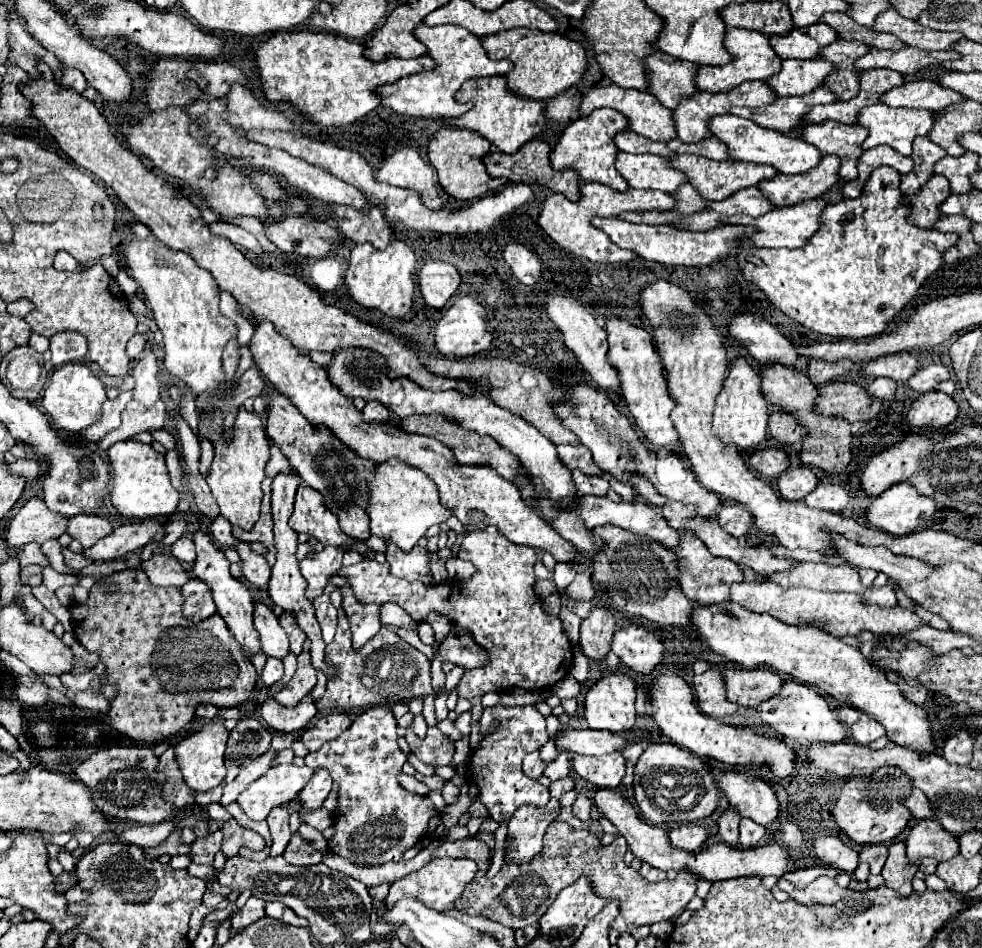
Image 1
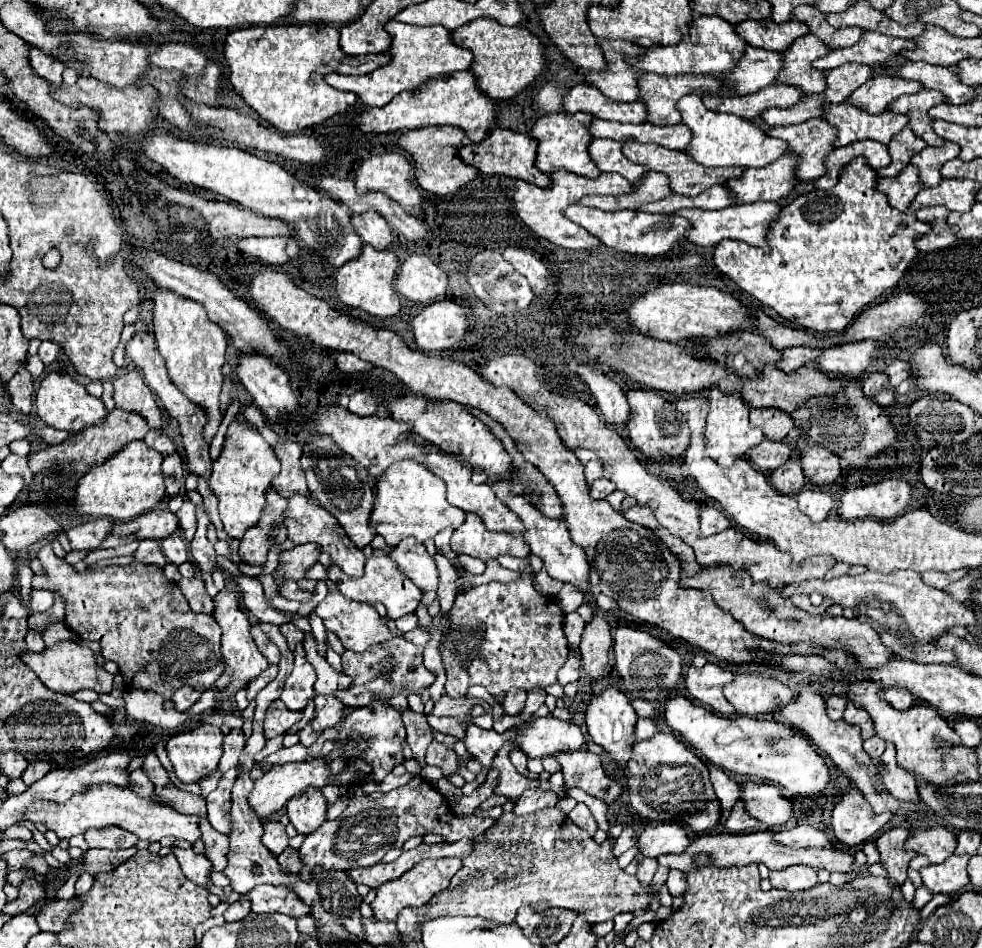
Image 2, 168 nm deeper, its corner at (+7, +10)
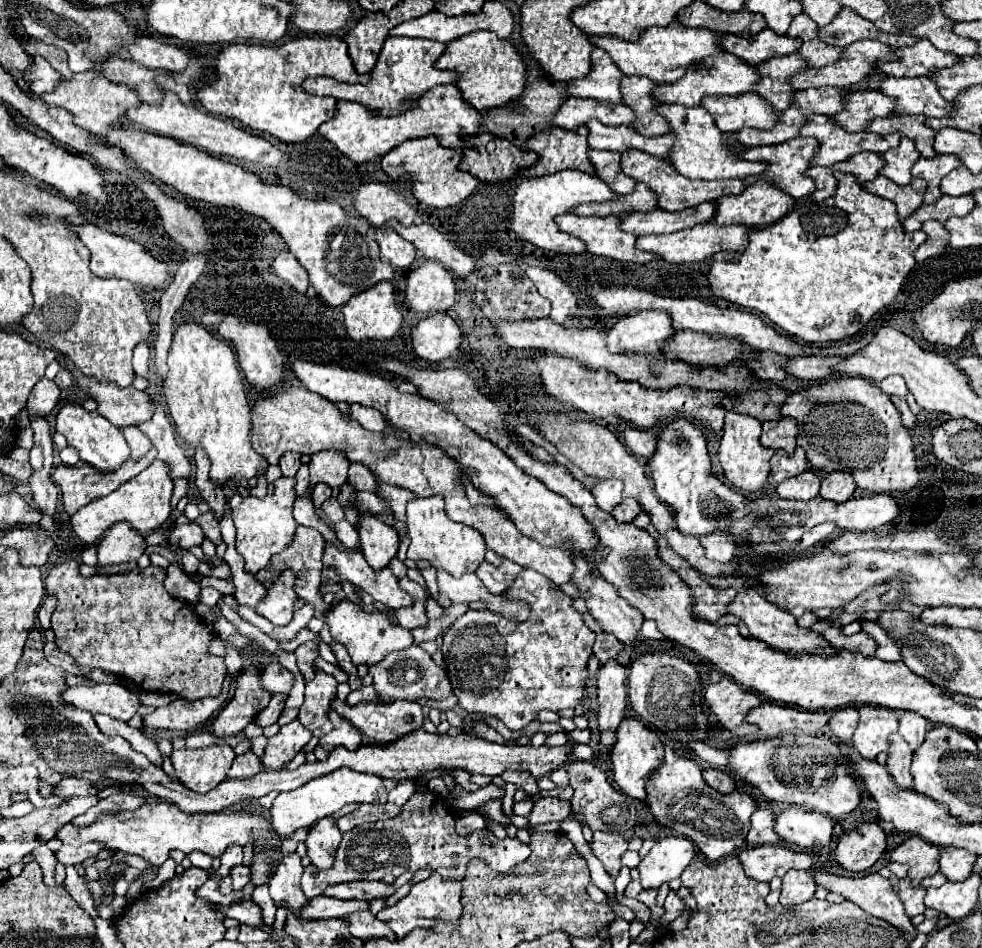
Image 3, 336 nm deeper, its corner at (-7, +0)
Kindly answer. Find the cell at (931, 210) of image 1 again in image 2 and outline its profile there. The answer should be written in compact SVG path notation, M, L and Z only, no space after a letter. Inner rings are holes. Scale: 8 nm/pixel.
M907 165L893 179L879 177L877 189L881 189L881 193L885 193L889 197L889 205L893 209L899 209L899 211L905 213L905 211L909 211L909 205L911 205L913 197L923 189L923 181L921 181L915 165Z

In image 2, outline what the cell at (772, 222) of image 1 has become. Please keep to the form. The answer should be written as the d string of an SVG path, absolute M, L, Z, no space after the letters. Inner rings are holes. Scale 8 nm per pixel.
M749 203L749 205L729 205L719 211L703 211L703 209L693 207L693 209L681 209L677 215L683 215L693 223L693 227L687 233L687 239L693 241L695 245L711 247L723 239L737 239L737 241L745 241L749 245L755 245L767 251L769 227L773 221L779 219L781 211L783 211L783 205L779 203Z

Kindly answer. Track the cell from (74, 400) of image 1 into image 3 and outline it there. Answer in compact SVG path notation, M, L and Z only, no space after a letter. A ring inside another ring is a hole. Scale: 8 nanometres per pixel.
M65 405L57 415L57 433L65 435L67 443L77 449L81 461L89 463L101 473L111 473L119 469L129 459L129 445L117 427L111 427L97 411L85 411L81 405Z

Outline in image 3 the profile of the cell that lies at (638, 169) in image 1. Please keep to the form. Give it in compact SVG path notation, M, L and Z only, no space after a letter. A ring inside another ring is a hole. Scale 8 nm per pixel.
M589 149L587 151L593 167L595 167L595 175L599 179L603 179L613 193L617 195L627 195L633 191L635 187L635 181L627 175L623 175L621 167L619 167L619 159L621 155L615 153L615 151L595 151L595 149Z

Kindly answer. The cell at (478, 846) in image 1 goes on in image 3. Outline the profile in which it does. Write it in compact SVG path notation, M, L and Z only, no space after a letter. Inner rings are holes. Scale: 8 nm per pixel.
M359 881L359 883L337 883L323 891L325 897L339 899L365 899L371 901L375 897L391 897L395 893L393 885L383 881Z

